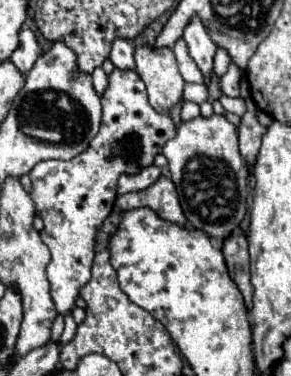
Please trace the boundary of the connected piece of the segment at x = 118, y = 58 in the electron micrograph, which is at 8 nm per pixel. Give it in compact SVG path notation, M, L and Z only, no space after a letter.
M117 38L113 42L109 58L111 58L113 66L119 68L119 70L135 70L135 58L133 58L133 54L135 54L133 44L127 42L127 40L123 40L123 38Z

